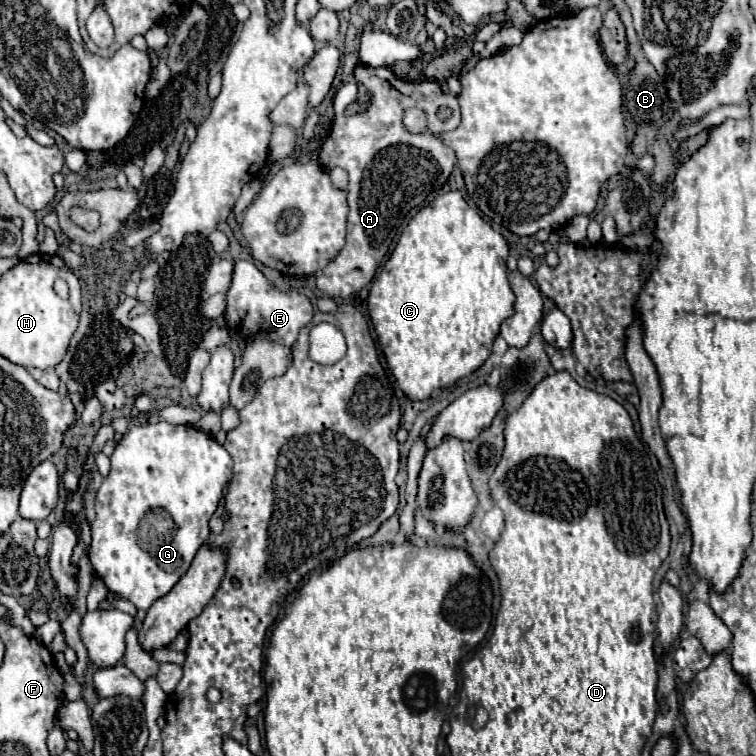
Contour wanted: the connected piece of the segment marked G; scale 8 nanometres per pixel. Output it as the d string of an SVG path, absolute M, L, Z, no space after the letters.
M135 423L127 433L125 437L117 443L113 455L111 455L111 471L109 475L103 479L99 491L97 491L97 497L95 497L95 511L97 511L97 517L95 517L95 523L91 527L91 533L93 533L93 541L91 541L91 563L93 563L93 569L97 573L99 579L103 579L103 583L109 587L111 593L117 593L119 597L123 599L129 599L131 603L135 603L137 609L143 609L147 611L157 599L165 597L173 587L175 583L187 573L195 553L199 551L199 547L209 539L209 519L211 515L217 511L217 505L223 497L223 491L231 479L231 471L233 471L233 459L231 455L225 451L223 445L219 445L211 435L203 433L203 431L195 431L193 427L187 427L187 425L171 425L171 423L157 423L157 425L149 425L149 423Z

